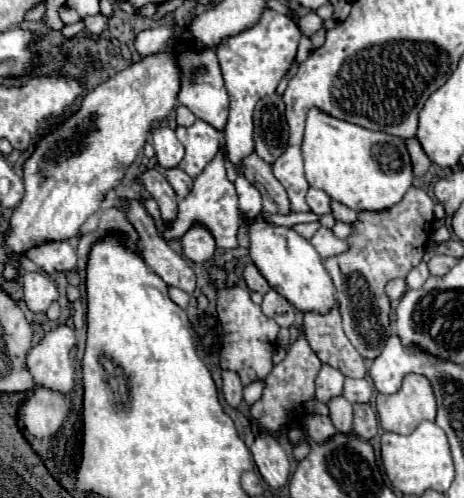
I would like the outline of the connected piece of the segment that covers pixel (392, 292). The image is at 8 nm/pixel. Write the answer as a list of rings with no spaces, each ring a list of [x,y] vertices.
[[[390,280],[388,284],[386,284],[386,296],[394,302],[394,300],[400,300],[402,296],[404,296],[404,292],[406,292],[406,282],[404,280]]]

